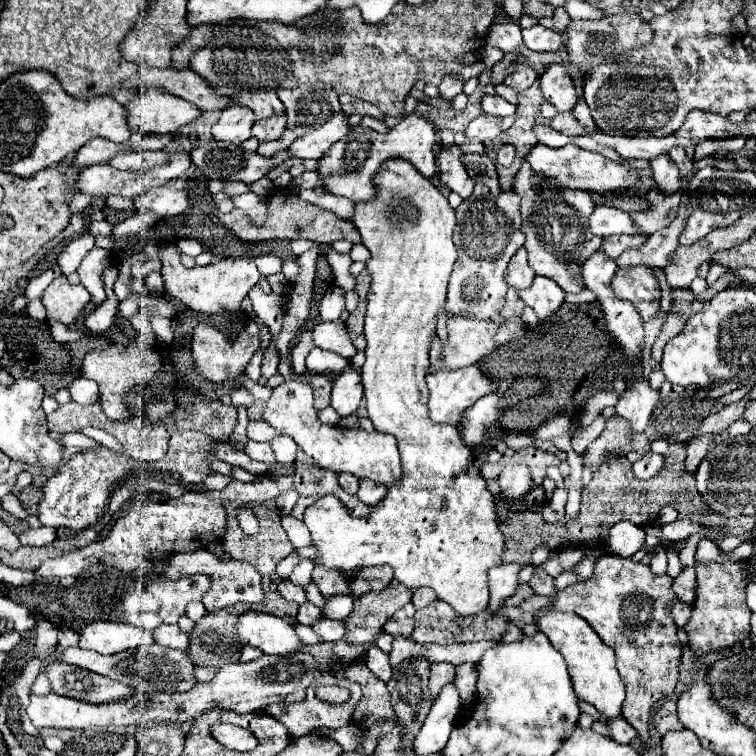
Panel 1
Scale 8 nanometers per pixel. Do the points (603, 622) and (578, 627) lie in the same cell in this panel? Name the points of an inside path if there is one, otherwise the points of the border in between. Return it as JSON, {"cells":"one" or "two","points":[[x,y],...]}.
{"cells":"two","points":[[550,608],[562,612],[575,612],[578,616],[585,618],[586,622],[594,628],[596,634],[600,636],[602,642],[615,652],[615,660]]}

